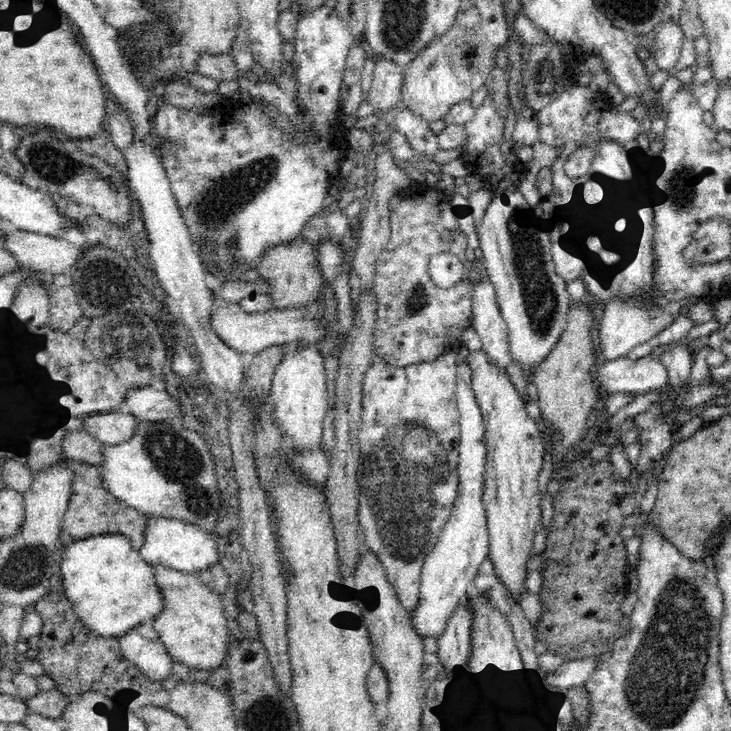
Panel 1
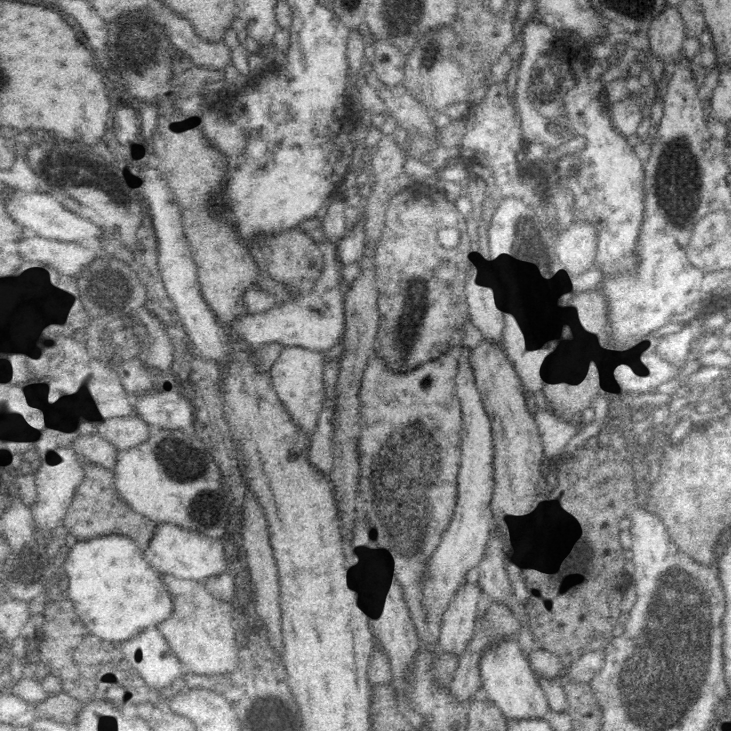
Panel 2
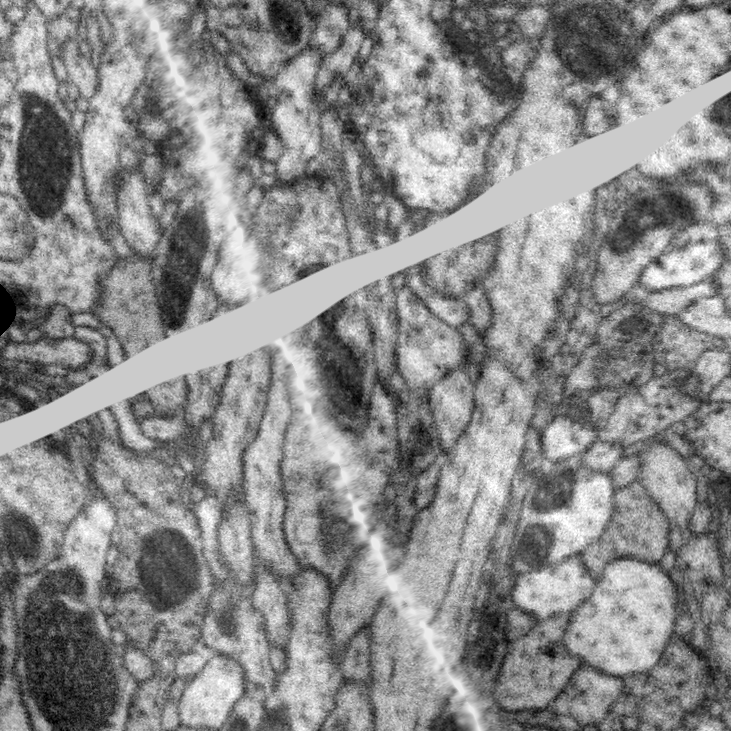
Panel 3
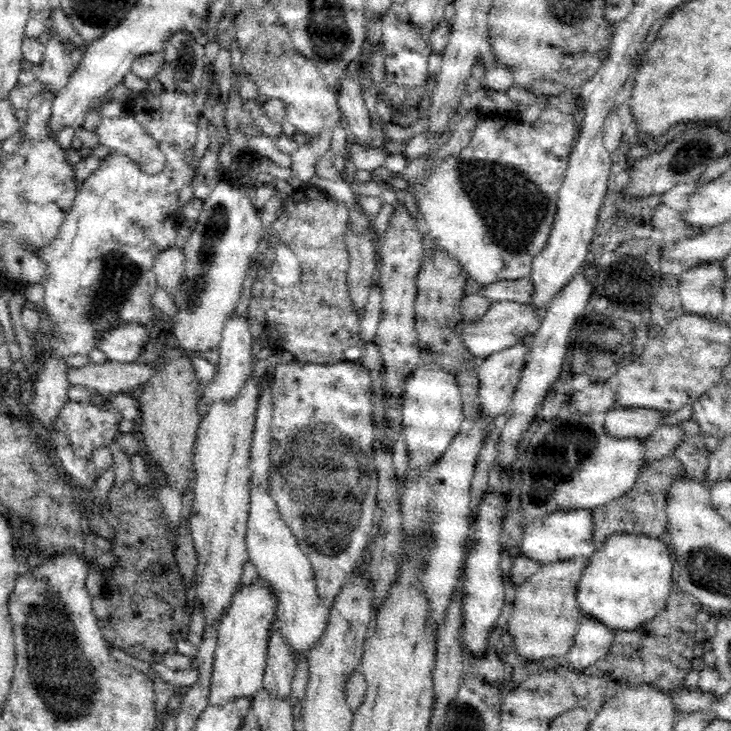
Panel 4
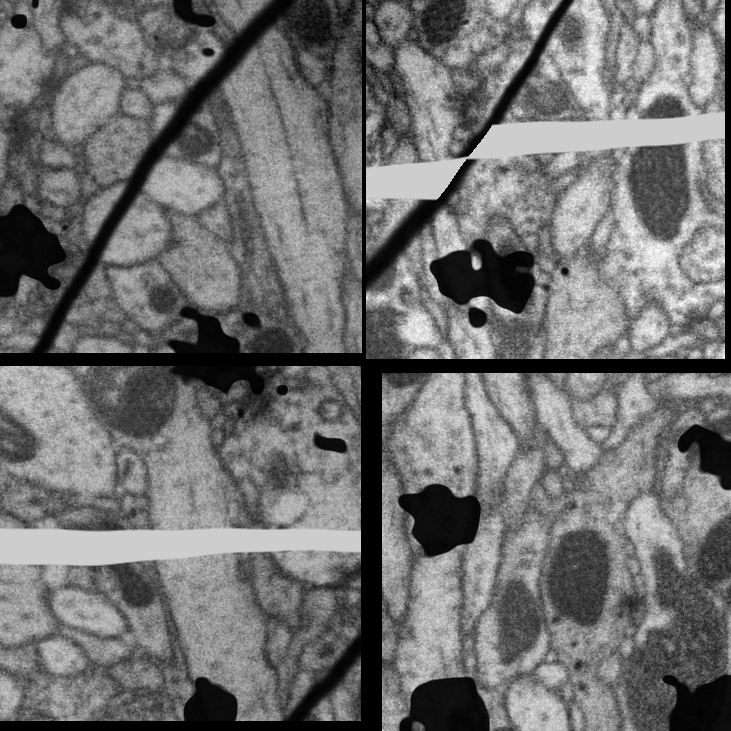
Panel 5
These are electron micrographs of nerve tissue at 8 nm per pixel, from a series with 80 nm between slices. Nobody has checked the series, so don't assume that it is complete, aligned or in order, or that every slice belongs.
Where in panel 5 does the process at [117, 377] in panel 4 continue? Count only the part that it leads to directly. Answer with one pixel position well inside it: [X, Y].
[693, 385]

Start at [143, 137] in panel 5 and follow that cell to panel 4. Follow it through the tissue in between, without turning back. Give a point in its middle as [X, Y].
[642, 511]

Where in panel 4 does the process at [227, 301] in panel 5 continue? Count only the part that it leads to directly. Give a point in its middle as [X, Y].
[544, 618]

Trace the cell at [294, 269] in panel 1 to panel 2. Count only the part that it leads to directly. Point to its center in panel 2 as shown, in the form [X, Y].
[291, 257]

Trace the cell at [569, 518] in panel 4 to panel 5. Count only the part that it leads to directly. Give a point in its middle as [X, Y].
[186, 187]

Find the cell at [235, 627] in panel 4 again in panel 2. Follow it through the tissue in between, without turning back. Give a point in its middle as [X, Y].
[506, 678]

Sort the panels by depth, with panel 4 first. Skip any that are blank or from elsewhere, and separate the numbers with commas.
4, 1, 2, 3, 5

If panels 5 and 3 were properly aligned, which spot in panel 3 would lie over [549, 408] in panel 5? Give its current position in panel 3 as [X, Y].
[199, 412]

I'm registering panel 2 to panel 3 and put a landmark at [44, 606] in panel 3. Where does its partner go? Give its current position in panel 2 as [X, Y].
[689, 600]

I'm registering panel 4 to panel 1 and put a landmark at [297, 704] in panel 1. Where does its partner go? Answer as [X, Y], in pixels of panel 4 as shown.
[433, 704]

